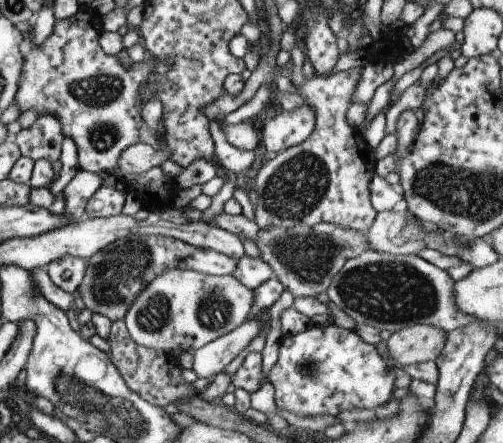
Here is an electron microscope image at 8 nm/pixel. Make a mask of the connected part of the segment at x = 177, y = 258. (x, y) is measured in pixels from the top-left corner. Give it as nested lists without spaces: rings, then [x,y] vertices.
[[[130,234],[127,238],[115,240],[87,259],[87,268],[77,296],[83,302],[83,308],[91,310],[92,314],[103,314],[111,321],[124,320],[127,309],[133,300],[143,292],[155,278],[171,269],[193,269],[206,275],[232,275],[239,262],[227,254],[213,249],[187,244],[163,235]]]

